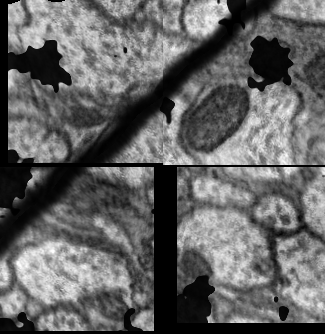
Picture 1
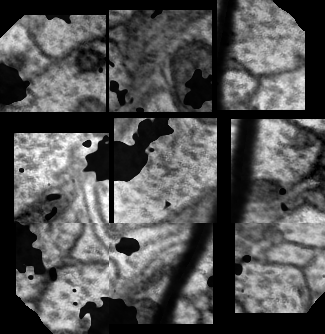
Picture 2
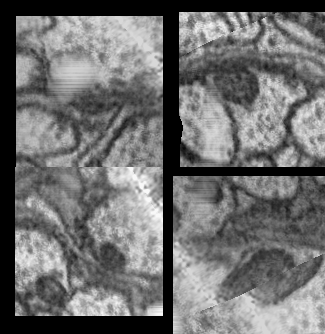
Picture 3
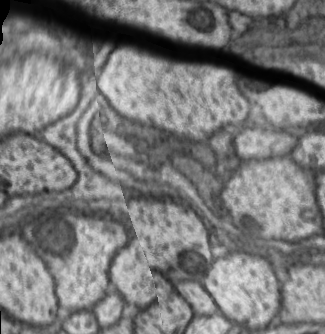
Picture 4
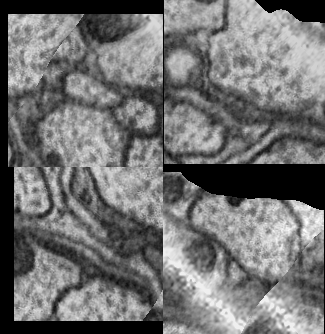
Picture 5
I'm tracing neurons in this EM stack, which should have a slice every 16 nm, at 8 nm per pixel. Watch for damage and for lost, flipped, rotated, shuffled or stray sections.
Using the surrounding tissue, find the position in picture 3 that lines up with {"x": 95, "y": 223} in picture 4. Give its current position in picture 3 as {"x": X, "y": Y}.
{"x": 277, "y": 76}

